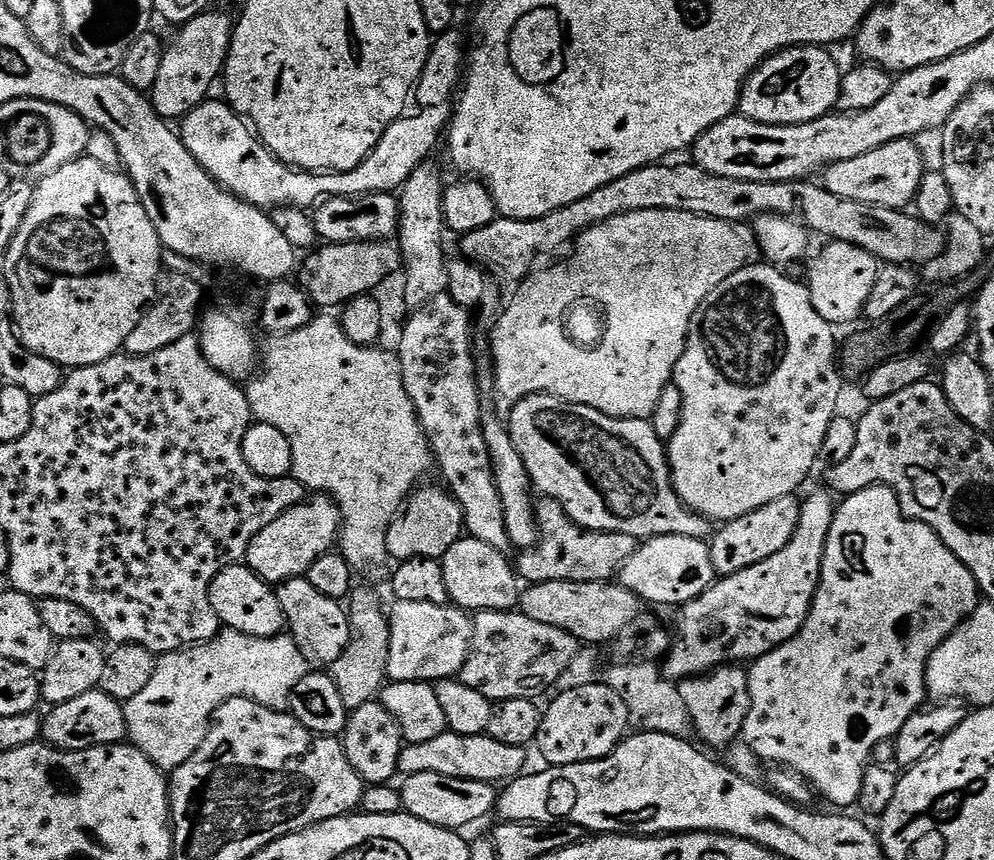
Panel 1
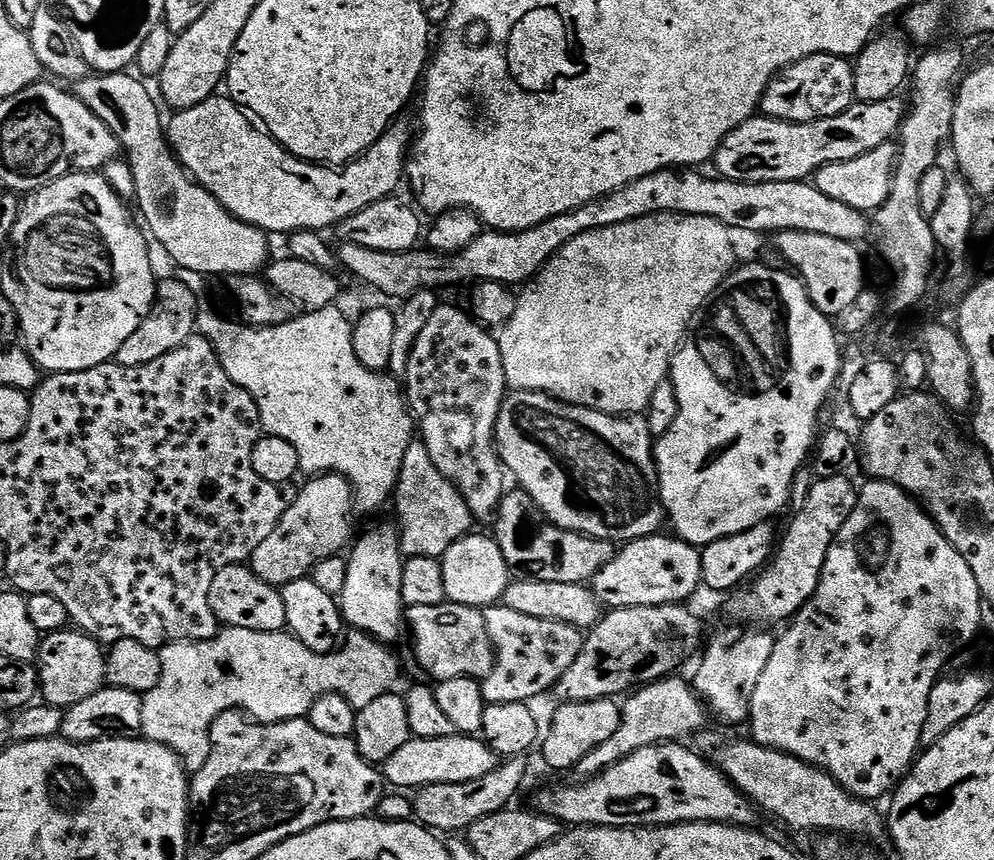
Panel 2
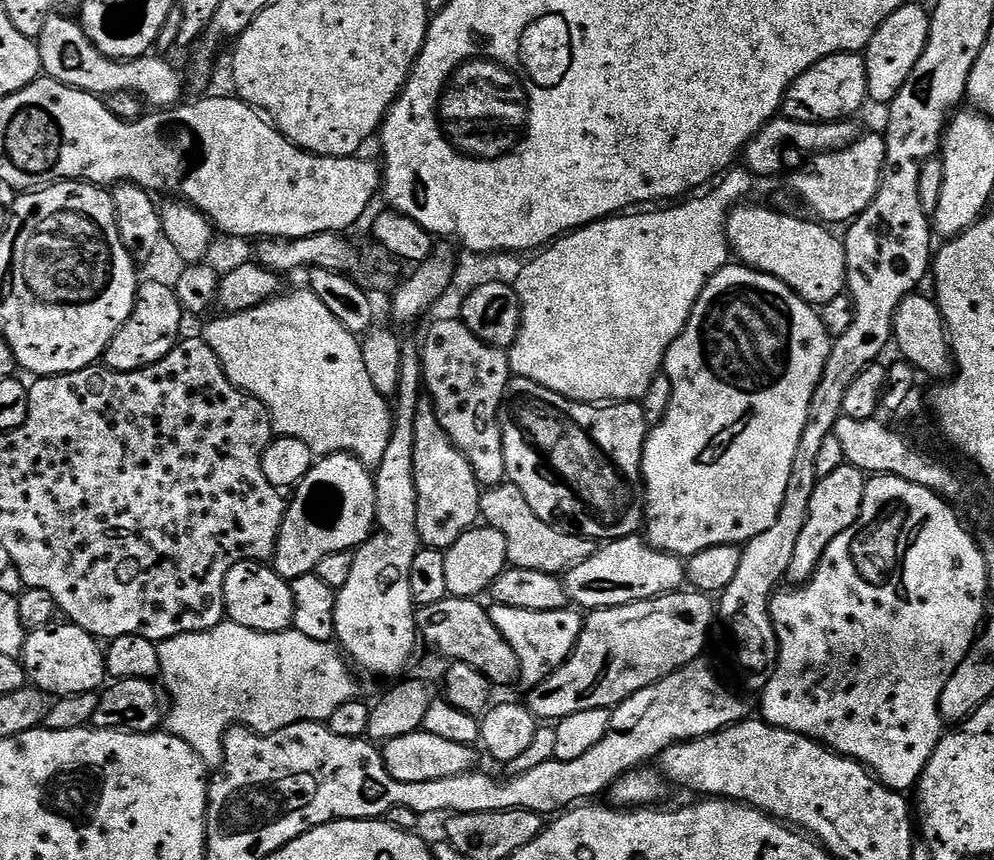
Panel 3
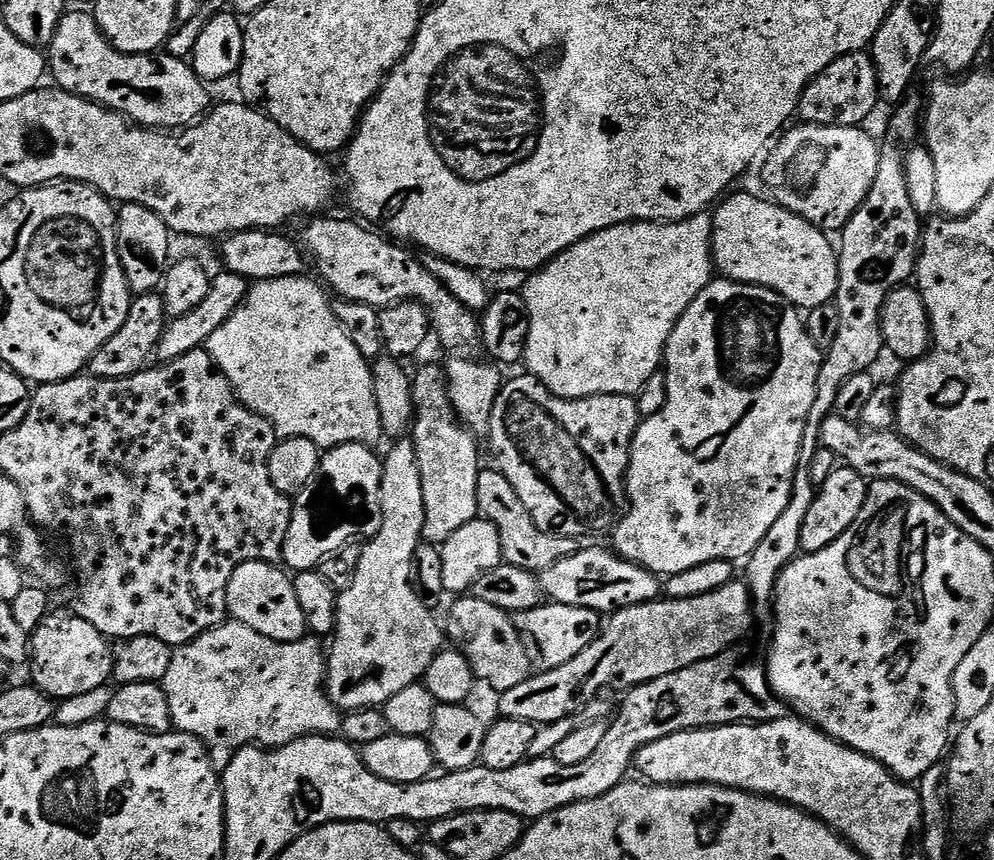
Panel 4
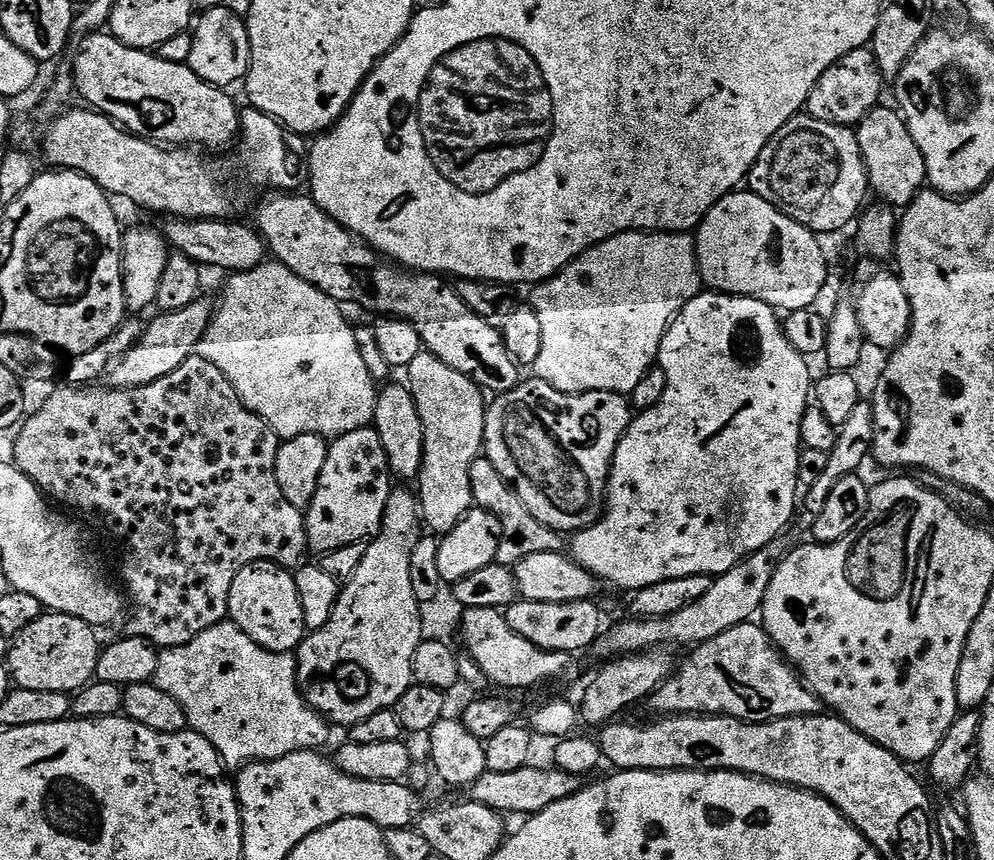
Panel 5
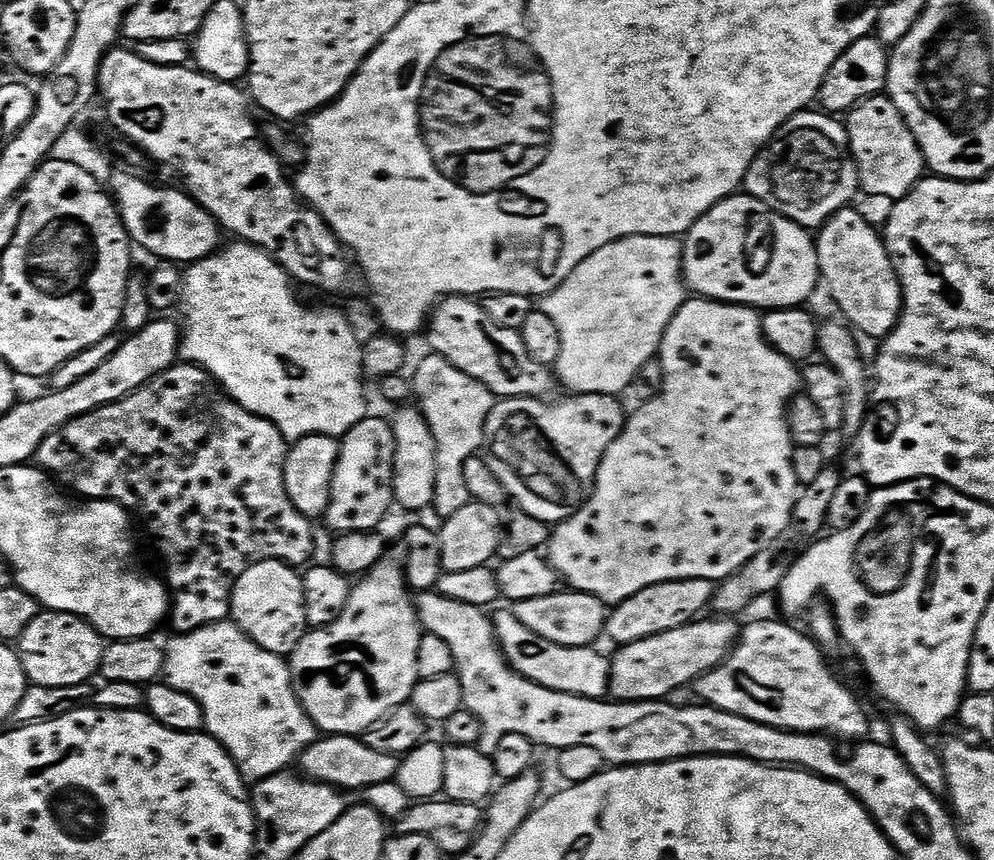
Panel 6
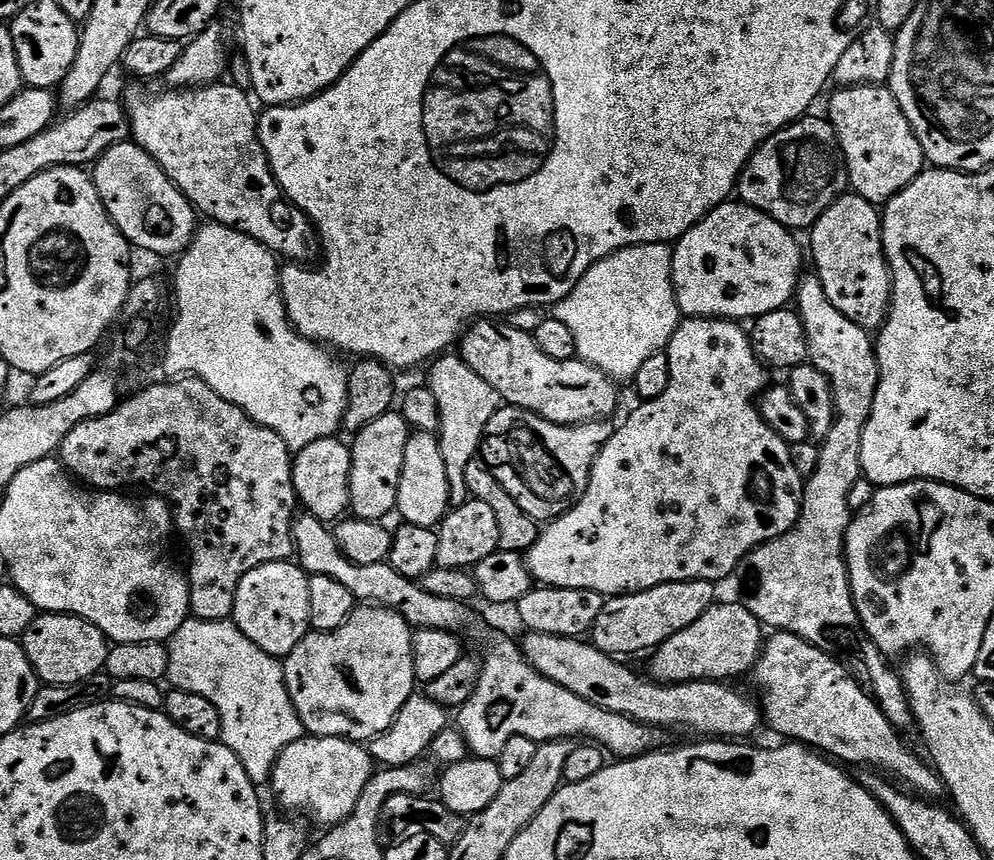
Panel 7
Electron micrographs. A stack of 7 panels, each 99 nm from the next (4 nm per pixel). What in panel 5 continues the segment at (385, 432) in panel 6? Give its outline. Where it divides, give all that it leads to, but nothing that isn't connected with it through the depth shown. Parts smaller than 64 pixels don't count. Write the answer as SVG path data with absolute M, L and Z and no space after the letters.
M375 427L350 430L350 434L335 437L328 446L318 490L306 509L309 549L323 554L371 540L380 531L393 487L394 477L386 458L386 446L382 446L382 438Z

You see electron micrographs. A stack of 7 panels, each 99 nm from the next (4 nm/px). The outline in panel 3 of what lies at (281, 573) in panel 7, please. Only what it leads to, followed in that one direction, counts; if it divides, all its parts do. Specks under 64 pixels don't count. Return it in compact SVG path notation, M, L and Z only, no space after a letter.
M243 560L226 574L224 611L238 626L259 632L286 632L293 627L292 585L277 574L275 567L255 560Z

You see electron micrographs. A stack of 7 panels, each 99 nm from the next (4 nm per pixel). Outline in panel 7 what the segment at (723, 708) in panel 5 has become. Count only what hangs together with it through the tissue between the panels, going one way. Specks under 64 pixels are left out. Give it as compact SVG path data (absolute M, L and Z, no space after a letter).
M773 631L764 641L760 658L756 661L755 676L757 686L764 691L763 723L769 724L778 735L784 736L780 738L805 745L813 750L819 750L825 757L836 762L843 762L845 765L865 764L868 770L875 770L885 777L907 786L913 793L919 794L921 797L940 798L936 796L943 797L945 795L944 780L939 772L931 763L923 764L904 745L904 740L900 737L903 735L886 718L886 714L882 714L882 710L876 705L876 700L866 691L865 685L853 675L849 665L845 664L843 659L818 650L818 646L789 632Z

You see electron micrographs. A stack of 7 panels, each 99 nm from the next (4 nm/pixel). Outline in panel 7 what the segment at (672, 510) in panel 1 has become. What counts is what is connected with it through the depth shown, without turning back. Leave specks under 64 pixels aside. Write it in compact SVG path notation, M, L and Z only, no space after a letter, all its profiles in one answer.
M502 406L490 418L480 444L485 468L498 478L502 490L537 522L551 522L569 512L588 489L590 474L600 451L610 442L614 428L607 419L589 424L551 424L533 412Z

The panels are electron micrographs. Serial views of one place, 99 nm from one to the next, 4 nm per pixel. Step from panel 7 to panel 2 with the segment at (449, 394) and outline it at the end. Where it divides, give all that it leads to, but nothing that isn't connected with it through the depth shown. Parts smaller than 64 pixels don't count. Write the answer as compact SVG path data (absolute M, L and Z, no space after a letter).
M413 442L406 450L406 458L402 458L400 481L396 483L394 493L395 504L400 550L405 557L442 558L454 542L473 531L474 519L470 507L455 482L434 464L430 450L422 442Z

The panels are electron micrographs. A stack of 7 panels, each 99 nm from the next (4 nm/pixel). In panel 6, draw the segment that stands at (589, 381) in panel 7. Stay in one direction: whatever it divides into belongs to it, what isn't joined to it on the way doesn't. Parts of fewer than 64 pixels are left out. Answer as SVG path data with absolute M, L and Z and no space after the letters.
M447 296L440 301L426 325L426 337L433 353L450 362L450 366L458 366L462 374L470 374L482 386L486 386L496 398L513 396L535 396L544 398L554 382L552 368L542 366L542 362L534 362L530 358L530 350L526 350L526 342L522 342L519 332L506 330L506 326L498 326L490 322L483 303L466 296Z

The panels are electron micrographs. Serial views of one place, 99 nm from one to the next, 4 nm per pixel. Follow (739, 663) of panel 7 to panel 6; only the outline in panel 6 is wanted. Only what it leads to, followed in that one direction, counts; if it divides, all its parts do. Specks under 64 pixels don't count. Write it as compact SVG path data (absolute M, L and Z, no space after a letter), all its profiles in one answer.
M697 618L678 630L666 630L650 638L617 647L611 657L610 696L616 702L664 700L679 688L695 685L701 676L717 668L736 647L741 625L732 618Z

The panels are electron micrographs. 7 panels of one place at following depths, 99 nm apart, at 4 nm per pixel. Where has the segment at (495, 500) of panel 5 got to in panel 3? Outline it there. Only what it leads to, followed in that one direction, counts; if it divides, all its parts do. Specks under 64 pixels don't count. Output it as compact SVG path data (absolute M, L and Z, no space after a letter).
M503 482L489 487L480 494L480 514L487 527L498 530L502 538L506 538L506 554L508 563L513 568L522 570L538 570L538 574L550 574L560 578L577 568L586 558L596 553L597 541L574 532L564 532L561 528L550 526L530 510L530 502L518 486L511 482Z

